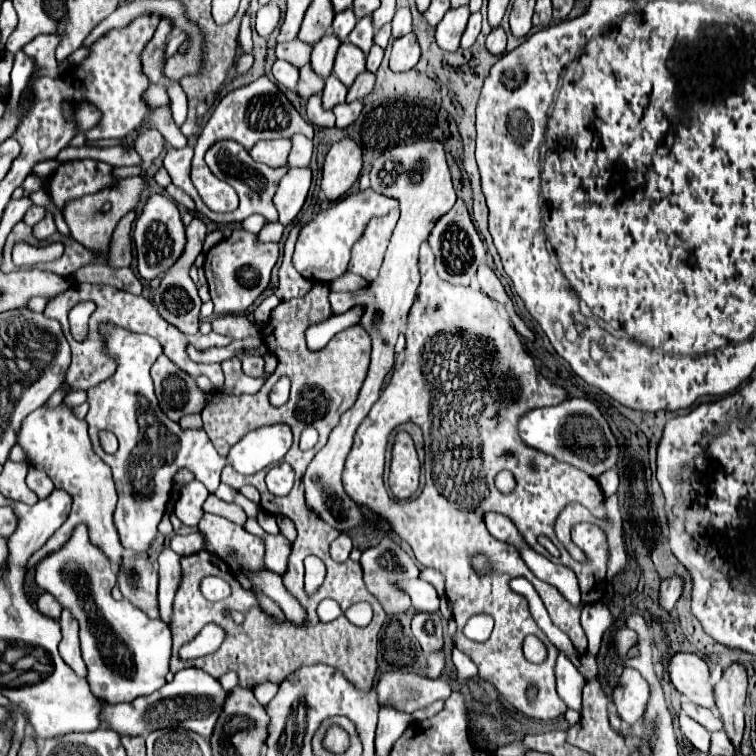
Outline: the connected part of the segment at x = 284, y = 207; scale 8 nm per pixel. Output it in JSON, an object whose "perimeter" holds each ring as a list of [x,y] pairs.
{"perimeter":[[[289,168],[287,174],[281,178],[273,202],[279,212],[279,222],[283,226],[287,226],[305,204],[311,178],[311,168]]]}

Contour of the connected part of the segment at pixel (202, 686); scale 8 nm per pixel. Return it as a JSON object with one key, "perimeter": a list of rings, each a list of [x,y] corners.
{"perimeter":[[[187,668],[177,672],[173,682],[167,682],[161,690],[149,696],[139,696],[135,698],[135,702],[127,702],[127,704],[105,704],[105,708],[101,710],[101,718],[115,732],[129,736],[141,736],[159,728],[181,726],[209,738],[213,734],[213,728],[217,724],[217,718],[227,698],[229,692],[223,690],[217,678],[197,668]]]}

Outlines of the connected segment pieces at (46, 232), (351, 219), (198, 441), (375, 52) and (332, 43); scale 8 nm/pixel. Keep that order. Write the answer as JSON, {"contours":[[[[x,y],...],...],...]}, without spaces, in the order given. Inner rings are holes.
{"contours":[[[[47,210],[47,214],[45,214],[45,218],[39,222],[39,224],[35,224],[33,226],[33,236],[37,238],[37,240],[47,240],[51,234],[55,234],[57,232],[57,228],[55,228],[55,218],[53,218],[53,212],[49,212]]],[[[373,188],[347,194],[341,200],[333,202],[327,210],[321,210],[311,222],[301,228],[293,254],[295,270],[307,280],[331,284],[335,278],[345,274],[351,260],[351,248],[361,238],[361,232],[365,232],[365,224],[369,224],[371,216],[385,216],[393,208],[399,208],[397,200],[381,196],[379,192],[373,192]]],[[[105,324],[101,326],[101,330],[107,334],[107,352],[117,358],[117,372],[111,378],[107,378],[107,382],[101,382],[87,390],[89,412],[85,420],[89,424],[89,436],[95,454],[113,472],[113,482],[119,496],[113,520],[121,544],[123,548],[143,552],[149,548],[151,540],[157,534],[157,524],[161,522],[165,506],[169,502],[171,484],[177,470],[191,470],[195,478],[213,492],[220,484],[220,474],[225,466],[225,460],[213,448],[213,442],[209,440],[205,430],[183,430],[177,422],[169,420],[161,412],[159,402],[153,394],[153,380],[149,376],[153,362],[163,352],[161,344],[151,336],[137,336],[113,324]],[[101,430],[109,430],[119,438],[119,450],[115,454],[103,452],[99,444]],[[119,476],[125,476],[125,480],[117,480]]],[[[373,44],[371,52],[369,52],[369,56],[367,56],[367,70],[369,70],[369,72],[377,72],[381,60],[383,60],[383,48],[377,46],[377,44]]],[[[333,32],[325,34],[315,46],[313,46],[313,54],[311,54],[311,66],[313,70],[327,78],[333,70],[333,62],[335,62],[335,54],[337,54],[337,48],[339,48],[339,40],[337,36],[333,36]]]]}

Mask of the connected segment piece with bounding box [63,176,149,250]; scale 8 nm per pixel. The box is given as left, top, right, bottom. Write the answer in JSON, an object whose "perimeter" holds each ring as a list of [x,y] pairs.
{"perimeter":[[[135,176],[135,178],[125,178],[125,180],[119,180],[115,188],[109,188],[109,190],[101,190],[97,194],[89,194],[89,196],[83,196],[79,200],[73,200],[65,206],[63,210],[63,218],[71,230],[71,236],[77,240],[77,242],[91,242],[95,244],[93,250],[109,250],[109,242],[113,238],[113,230],[115,230],[115,224],[121,220],[121,216],[125,216],[127,212],[135,210],[135,206],[139,204],[141,200],[141,194],[147,190],[147,180],[145,176]]]}

